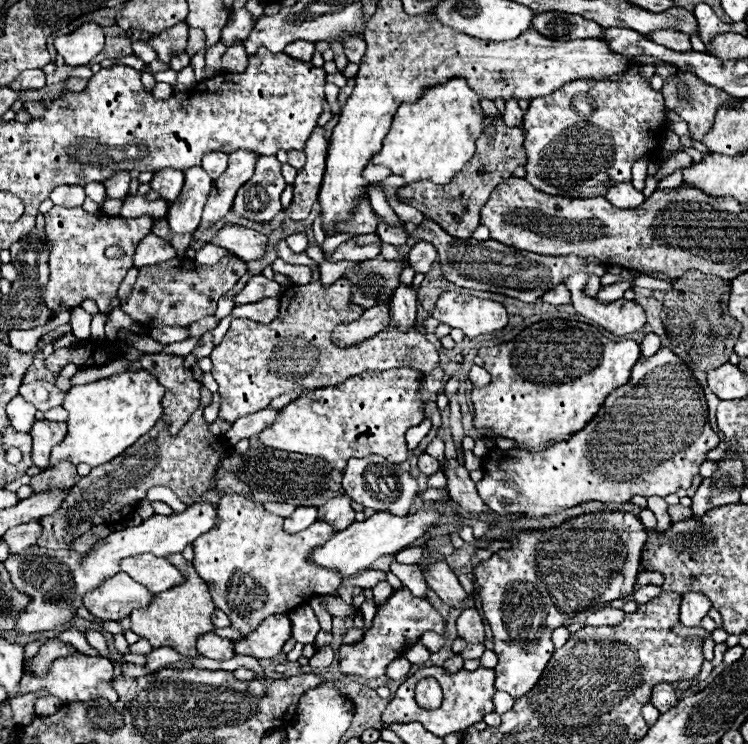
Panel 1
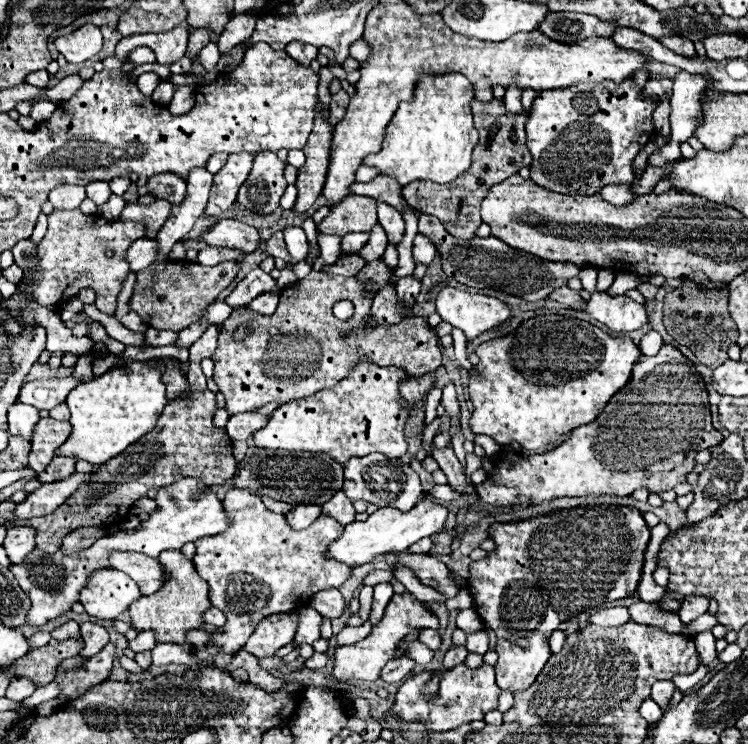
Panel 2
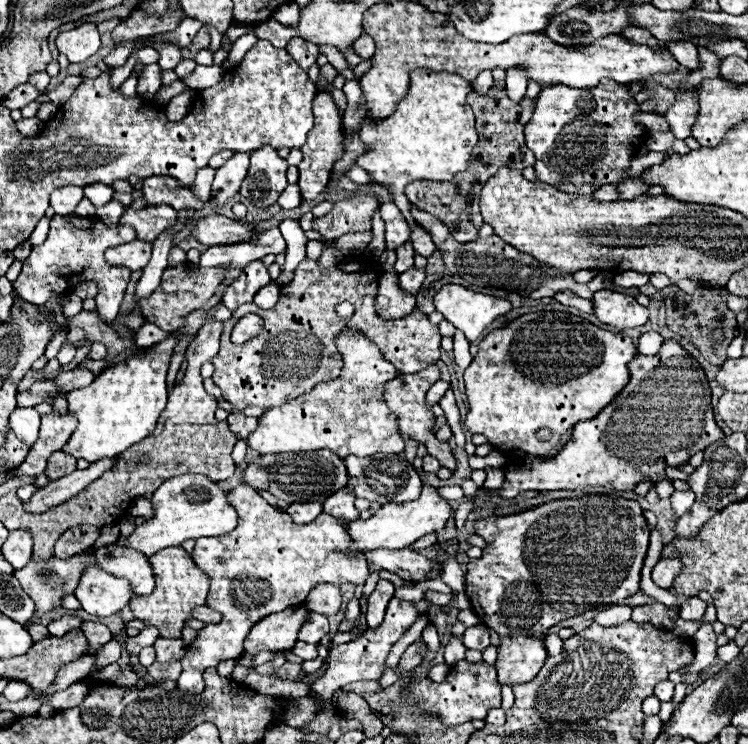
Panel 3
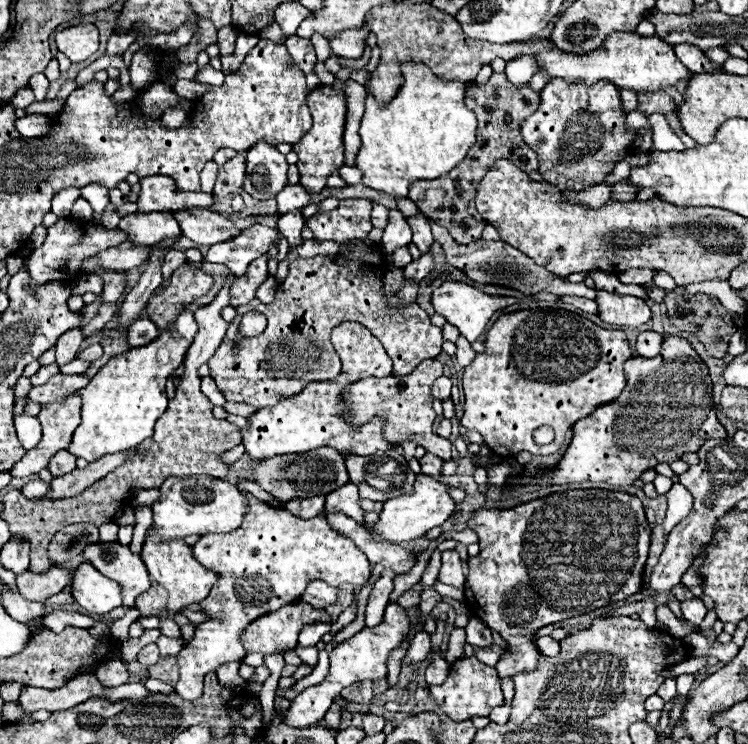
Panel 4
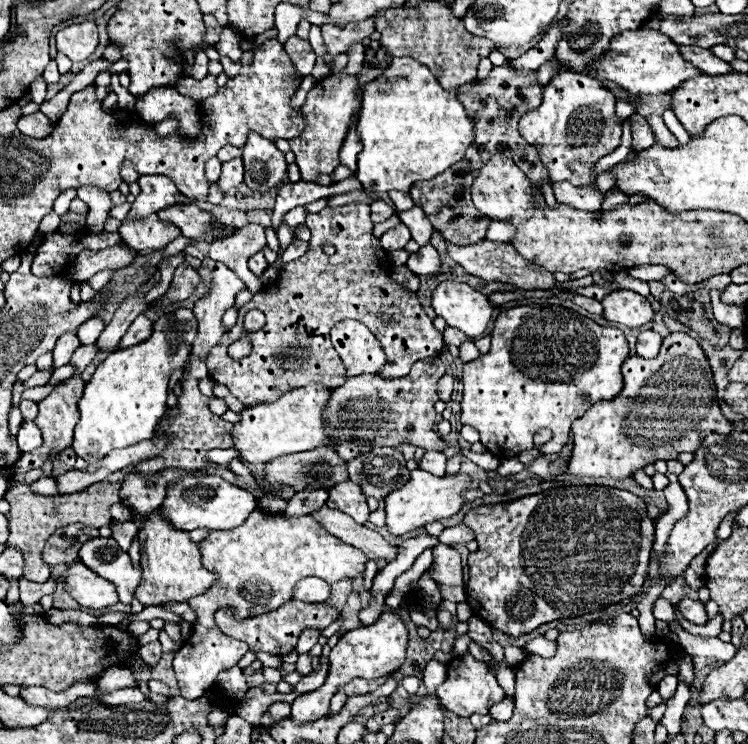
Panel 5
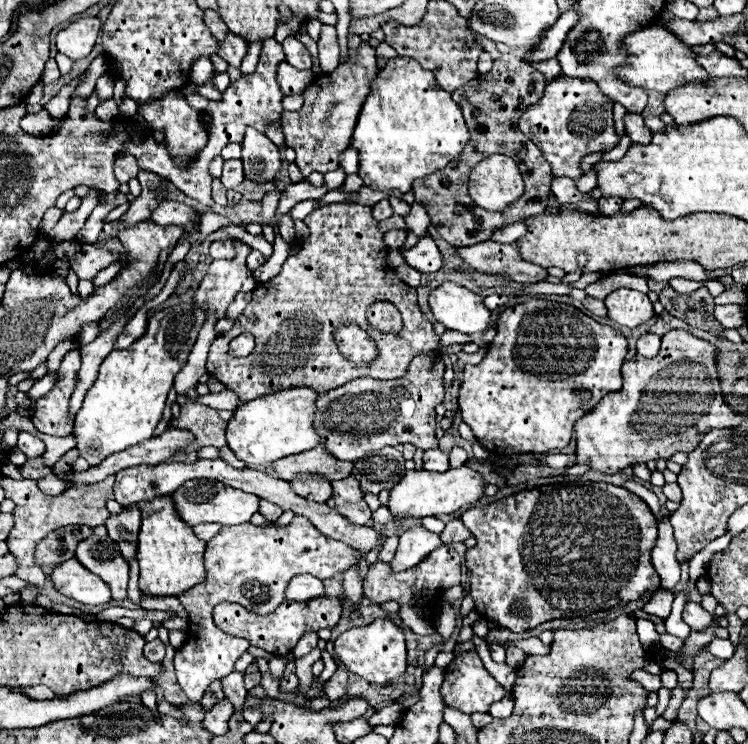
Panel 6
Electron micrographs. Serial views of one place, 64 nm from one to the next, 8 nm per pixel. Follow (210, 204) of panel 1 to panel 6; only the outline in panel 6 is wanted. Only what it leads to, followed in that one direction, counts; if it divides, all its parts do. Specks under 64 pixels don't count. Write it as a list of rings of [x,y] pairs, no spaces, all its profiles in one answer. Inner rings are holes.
[[[226,160],[224,162],[224,172],[220,176],[222,184],[232,190],[236,188],[238,184],[244,182],[244,170],[242,170],[242,160]]]

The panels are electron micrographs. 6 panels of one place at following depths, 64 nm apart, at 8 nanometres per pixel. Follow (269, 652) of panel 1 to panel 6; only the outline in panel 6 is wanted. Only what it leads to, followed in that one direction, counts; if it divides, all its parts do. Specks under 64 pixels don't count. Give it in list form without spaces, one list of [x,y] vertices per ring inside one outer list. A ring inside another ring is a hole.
[[[318,596],[318,598],[306,600],[306,602],[286,600],[274,612],[270,612],[266,616],[248,612],[244,606],[228,604],[228,602],[222,602],[214,608],[214,622],[218,628],[222,628],[228,634],[246,638],[252,646],[258,646],[274,656],[286,656],[288,652],[292,652],[296,642],[308,632],[318,632],[322,628],[334,628],[338,624],[340,616],[342,616],[342,600],[328,598],[328,596]]]

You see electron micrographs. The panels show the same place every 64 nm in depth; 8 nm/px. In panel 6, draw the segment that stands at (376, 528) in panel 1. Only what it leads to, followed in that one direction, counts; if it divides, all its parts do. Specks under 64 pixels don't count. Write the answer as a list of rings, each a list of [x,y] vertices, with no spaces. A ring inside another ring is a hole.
[[[468,466],[450,468],[446,472],[426,472],[426,470],[408,470],[404,478],[390,490],[388,508],[394,514],[408,514],[414,520],[424,516],[438,516],[438,514],[452,514],[464,504],[478,502],[484,496],[486,480],[480,472],[474,472]]]

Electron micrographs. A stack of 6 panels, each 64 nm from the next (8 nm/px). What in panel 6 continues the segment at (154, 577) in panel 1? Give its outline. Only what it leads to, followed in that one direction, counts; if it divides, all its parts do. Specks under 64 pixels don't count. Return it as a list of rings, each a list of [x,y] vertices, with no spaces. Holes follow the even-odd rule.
[[[90,536],[82,540],[76,546],[74,558],[92,574],[108,582],[108,588],[114,600],[126,598],[130,568],[128,568],[128,562],[124,562],[120,550],[116,550],[116,544],[108,536],[104,538]]]

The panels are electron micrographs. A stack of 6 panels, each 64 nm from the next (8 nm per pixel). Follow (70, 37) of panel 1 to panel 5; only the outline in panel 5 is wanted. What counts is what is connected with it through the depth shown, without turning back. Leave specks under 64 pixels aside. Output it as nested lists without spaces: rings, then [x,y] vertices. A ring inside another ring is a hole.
[[[86,20],[86,22],[72,24],[64,30],[60,30],[56,34],[56,44],[58,44],[58,52],[66,54],[72,62],[86,60],[98,46],[96,22]]]

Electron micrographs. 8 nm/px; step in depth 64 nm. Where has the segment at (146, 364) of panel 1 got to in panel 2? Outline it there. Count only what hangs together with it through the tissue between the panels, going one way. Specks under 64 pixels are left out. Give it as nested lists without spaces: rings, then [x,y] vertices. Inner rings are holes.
[[[166,358],[166,372],[164,372],[164,384],[168,388],[166,396],[168,400],[184,396],[184,390],[188,388],[188,380],[186,376],[180,372],[180,366],[172,364],[172,358]]]

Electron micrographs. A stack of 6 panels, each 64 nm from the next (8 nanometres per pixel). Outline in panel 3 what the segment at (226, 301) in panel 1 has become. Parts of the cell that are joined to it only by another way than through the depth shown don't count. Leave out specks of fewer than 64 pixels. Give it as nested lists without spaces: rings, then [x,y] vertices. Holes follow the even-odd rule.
[[[223,304],[208,310],[194,310],[184,318],[182,328],[170,332],[166,340],[146,348],[142,354],[132,354],[130,358],[108,366],[94,378],[90,386],[72,390],[68,394],[68,404],[78,418],[78,428],[74,430],[72,438],[62,448],[62,452],[72,454],[74,458],[84,458],[88,462],[98,462],[100,458],[112,458],[122,454],[124,450],[152,434],[158,416],[166,408],[168,400],[166,372],[170,366],[170,358],[174,356],[174,348],[180,342],[180,336],[196,334],[200,330],[200,322],[206,320],[225,322],[231,315],[232,311]]]

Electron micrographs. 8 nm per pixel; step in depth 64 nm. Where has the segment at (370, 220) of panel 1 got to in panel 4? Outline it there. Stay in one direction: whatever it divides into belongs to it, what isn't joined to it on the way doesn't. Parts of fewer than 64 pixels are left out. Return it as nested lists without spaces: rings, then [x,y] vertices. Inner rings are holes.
[[[362,198],[342,200],[338,208],[322,214],[314,214],[306,220],[306,226],[314,232],[314,240],[334,240],[340,244],[340,252],[334,258],[314,256],[290,262],[290,272],[276,288],[272,304],[260,304],[258,298],[236,308],[236,318],[228,326],[228,332],[208,360],[210,376],[230,402],[244,402],[254,408],[274,406],[280,398],[298,394],[308,382],[326,382],[340,376],[340,360],[330,344],[330,332],[334,326],[346,320],[366,326],[384,346],[392,358],[392,376],[406,376],[416,364],[428,358],[436,358],[442,352],[442,330],[430,322],[430,316],[416,304],[392,308],[384,292],[386,260],[384,252],[374,242],[366,242],[372,230],[370,222],[372,202]],[[350,242],[356,244],[350,246]],[[258,310],[268,318],[268,326],[254,338],[236,340],[240,320],[246,312]],[[234,342],[240,344],[238,354]]]

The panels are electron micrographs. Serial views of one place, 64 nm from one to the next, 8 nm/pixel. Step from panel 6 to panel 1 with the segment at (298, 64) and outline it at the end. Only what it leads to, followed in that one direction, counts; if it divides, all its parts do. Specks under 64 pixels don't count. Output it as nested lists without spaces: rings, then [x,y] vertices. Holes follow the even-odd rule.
[[[292,42],[284,48],[284,52],[300,62],[310,62],[312,56],[314,56],[314,44],[308,44],[308,42]]]

